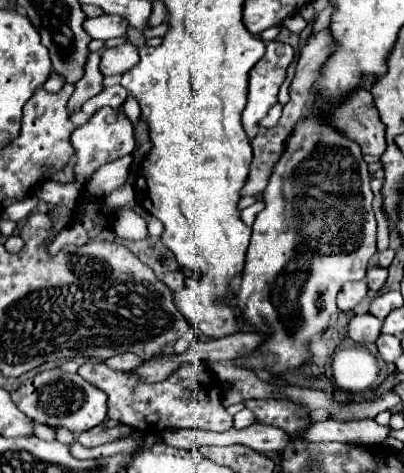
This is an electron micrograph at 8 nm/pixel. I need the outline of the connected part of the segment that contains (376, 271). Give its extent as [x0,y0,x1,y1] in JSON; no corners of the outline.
[366,267,388,291]

